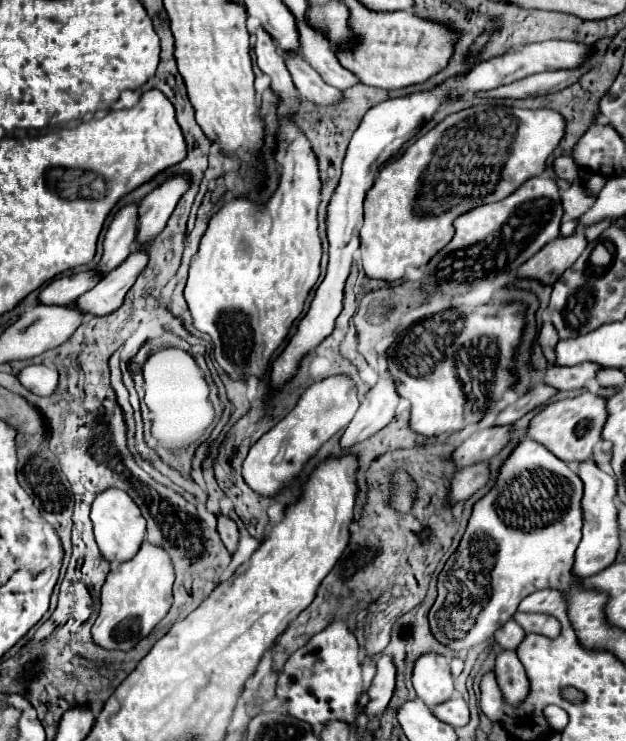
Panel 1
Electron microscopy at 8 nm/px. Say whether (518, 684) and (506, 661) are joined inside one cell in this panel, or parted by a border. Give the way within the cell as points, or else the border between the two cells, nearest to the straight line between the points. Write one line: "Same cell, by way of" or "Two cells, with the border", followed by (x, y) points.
Same cell, by way of (514, 670)

